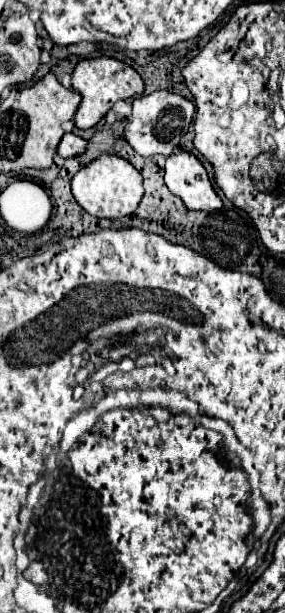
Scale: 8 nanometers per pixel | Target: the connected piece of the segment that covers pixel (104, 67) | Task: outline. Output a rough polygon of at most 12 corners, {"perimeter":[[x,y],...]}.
{"perimeter":[[113,58],[81,60],[73,118],[93,128],[117,100],[143,94],[141,76]]}

